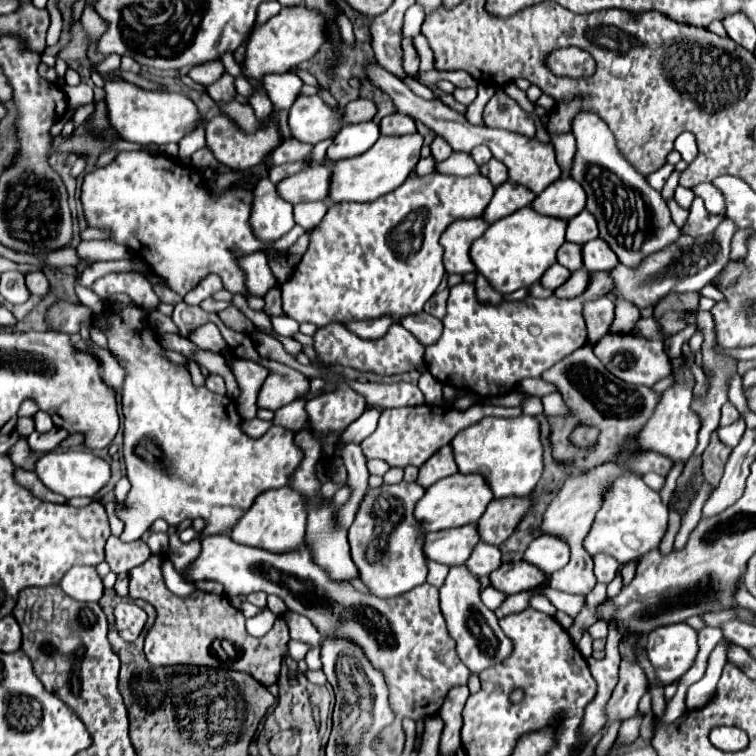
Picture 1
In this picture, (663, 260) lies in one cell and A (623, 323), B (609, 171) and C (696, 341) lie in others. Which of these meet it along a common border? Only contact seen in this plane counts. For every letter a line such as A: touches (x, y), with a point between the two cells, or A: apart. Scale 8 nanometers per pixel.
A: touches (629, 301)
B: touches (649, 255)
C: apart

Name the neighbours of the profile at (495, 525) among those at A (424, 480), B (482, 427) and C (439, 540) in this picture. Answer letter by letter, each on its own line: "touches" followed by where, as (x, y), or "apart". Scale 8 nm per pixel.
A: apart
B: touches (513, 495)
C: touches (478, 531)

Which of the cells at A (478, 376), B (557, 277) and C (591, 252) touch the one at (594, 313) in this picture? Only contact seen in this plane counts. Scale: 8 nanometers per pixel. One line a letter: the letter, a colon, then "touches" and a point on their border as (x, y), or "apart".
A: touches (584, 317)
B: apart
C: apart

